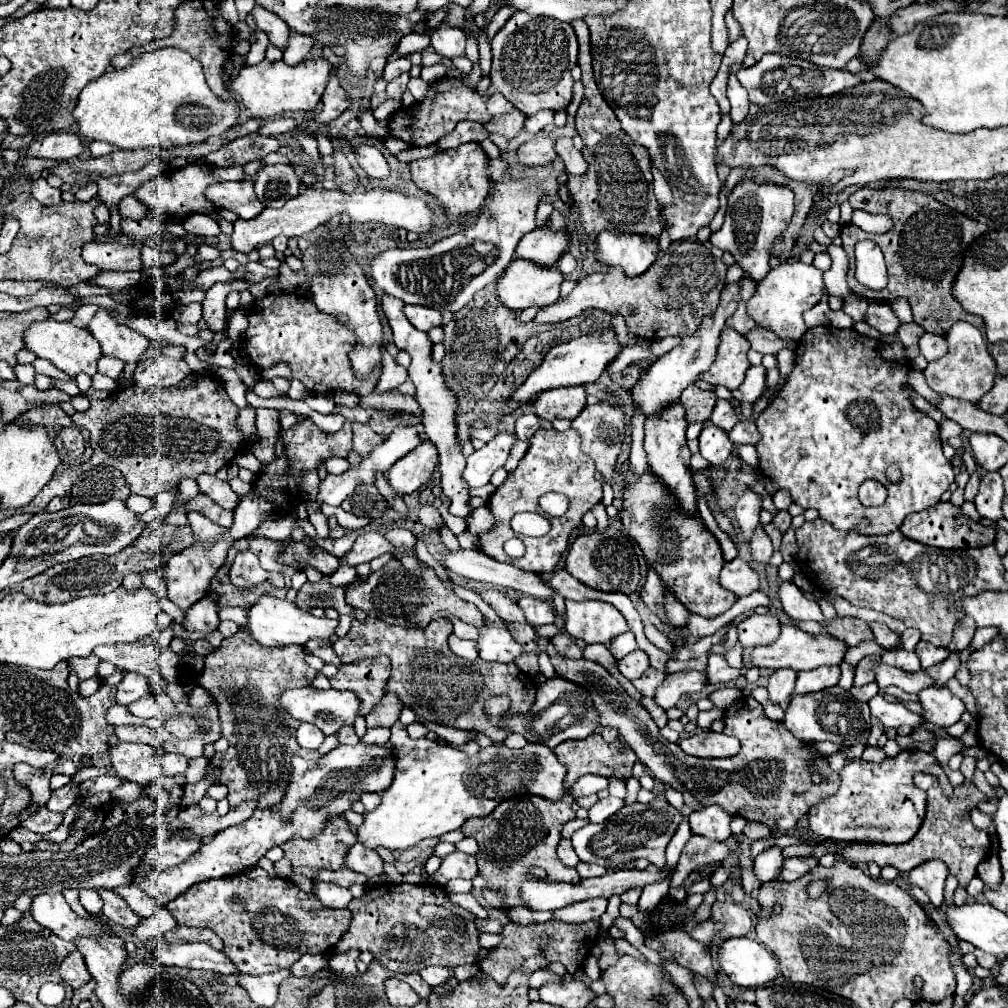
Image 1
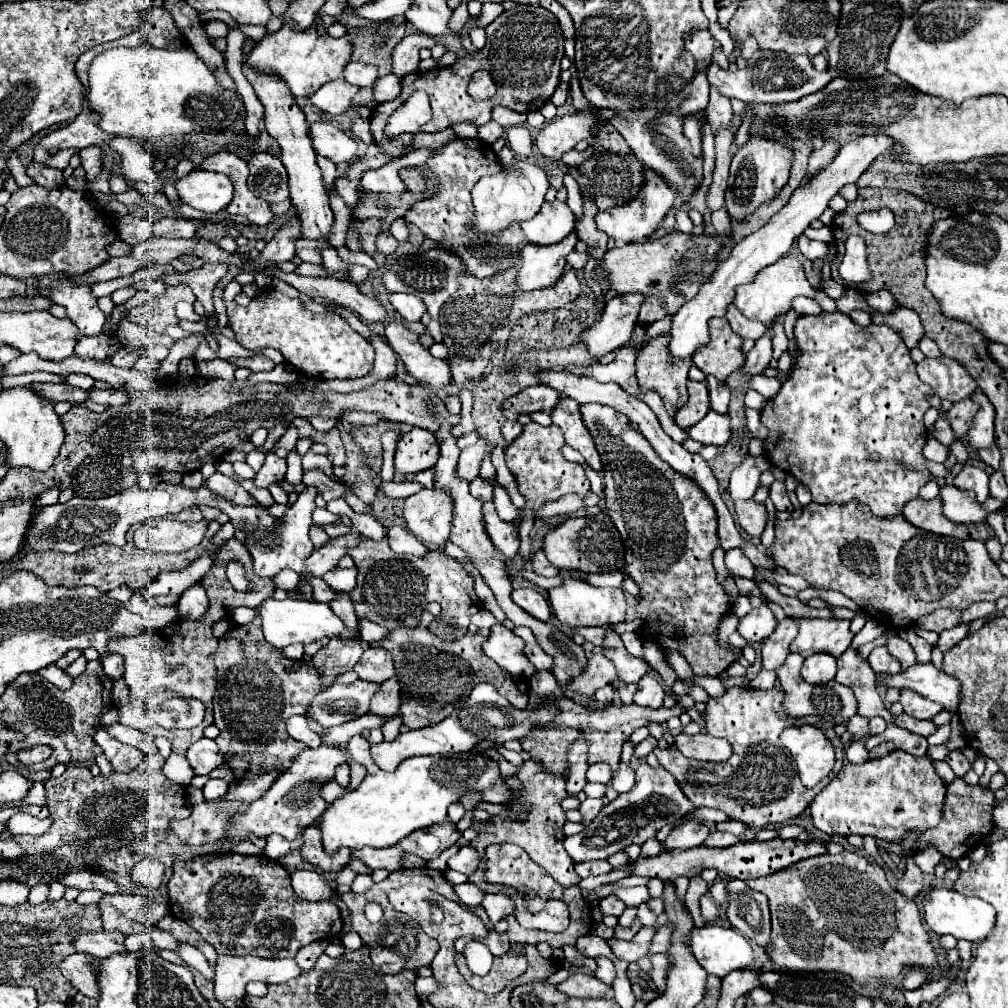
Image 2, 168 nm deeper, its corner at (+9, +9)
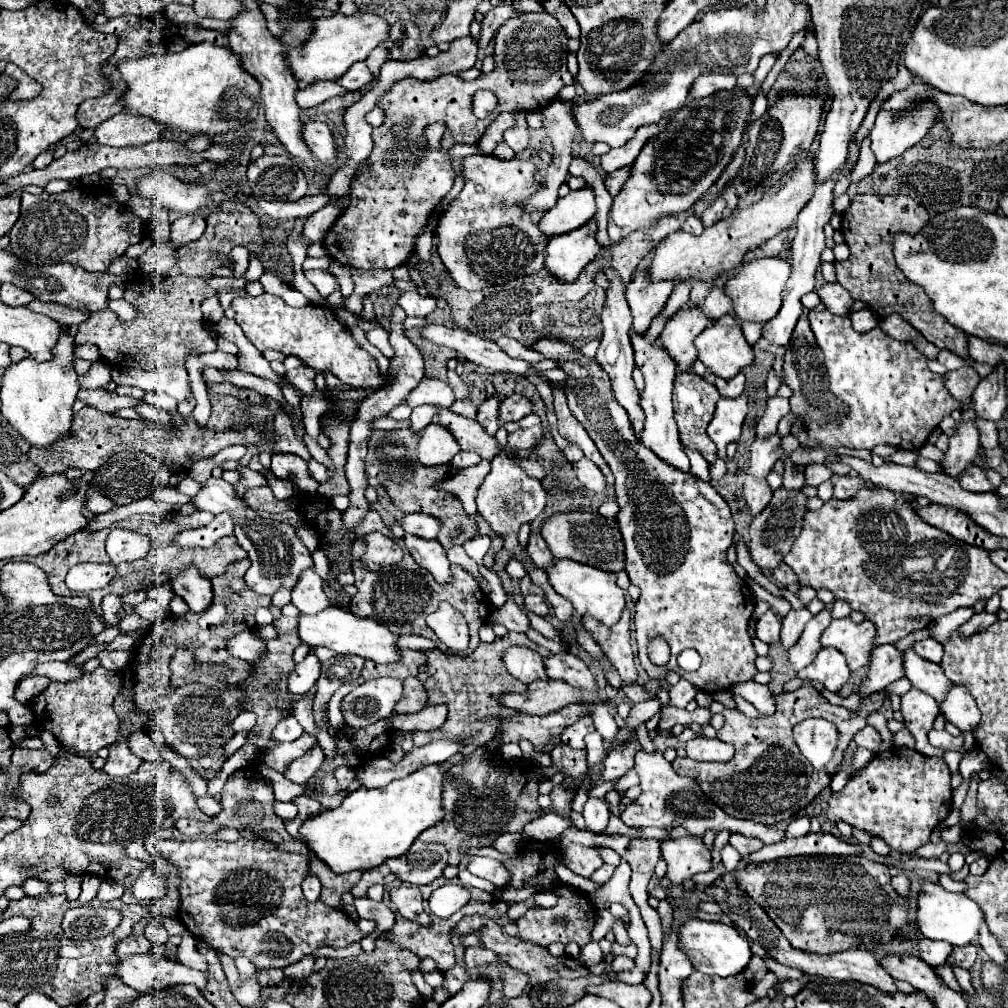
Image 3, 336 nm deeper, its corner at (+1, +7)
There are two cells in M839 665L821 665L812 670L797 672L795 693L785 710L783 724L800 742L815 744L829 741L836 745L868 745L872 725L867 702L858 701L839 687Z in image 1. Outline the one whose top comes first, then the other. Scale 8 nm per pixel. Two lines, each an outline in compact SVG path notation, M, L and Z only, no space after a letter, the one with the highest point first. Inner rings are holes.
M821 665L812 670L797 672L795 692L798 695L808 695L836 686L841 675L839 665Z
M836 686L817 693L798 695L793 693L785 710L783 724L800 742L815 744L829 741L836 745L868 745L872 725L871 711L867 702L858 701L846 690Z

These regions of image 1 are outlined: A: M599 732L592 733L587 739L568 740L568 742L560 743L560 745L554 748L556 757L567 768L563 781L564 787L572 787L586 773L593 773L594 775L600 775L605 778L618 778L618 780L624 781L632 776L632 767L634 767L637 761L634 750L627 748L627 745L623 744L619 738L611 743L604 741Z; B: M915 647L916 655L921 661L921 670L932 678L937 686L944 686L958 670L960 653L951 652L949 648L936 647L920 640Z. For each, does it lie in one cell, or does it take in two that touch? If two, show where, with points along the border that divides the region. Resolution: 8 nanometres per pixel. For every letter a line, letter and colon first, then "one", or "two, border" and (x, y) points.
A: one
B: two, border (951, 652), (943, 661), (931, 665), (925, 670)

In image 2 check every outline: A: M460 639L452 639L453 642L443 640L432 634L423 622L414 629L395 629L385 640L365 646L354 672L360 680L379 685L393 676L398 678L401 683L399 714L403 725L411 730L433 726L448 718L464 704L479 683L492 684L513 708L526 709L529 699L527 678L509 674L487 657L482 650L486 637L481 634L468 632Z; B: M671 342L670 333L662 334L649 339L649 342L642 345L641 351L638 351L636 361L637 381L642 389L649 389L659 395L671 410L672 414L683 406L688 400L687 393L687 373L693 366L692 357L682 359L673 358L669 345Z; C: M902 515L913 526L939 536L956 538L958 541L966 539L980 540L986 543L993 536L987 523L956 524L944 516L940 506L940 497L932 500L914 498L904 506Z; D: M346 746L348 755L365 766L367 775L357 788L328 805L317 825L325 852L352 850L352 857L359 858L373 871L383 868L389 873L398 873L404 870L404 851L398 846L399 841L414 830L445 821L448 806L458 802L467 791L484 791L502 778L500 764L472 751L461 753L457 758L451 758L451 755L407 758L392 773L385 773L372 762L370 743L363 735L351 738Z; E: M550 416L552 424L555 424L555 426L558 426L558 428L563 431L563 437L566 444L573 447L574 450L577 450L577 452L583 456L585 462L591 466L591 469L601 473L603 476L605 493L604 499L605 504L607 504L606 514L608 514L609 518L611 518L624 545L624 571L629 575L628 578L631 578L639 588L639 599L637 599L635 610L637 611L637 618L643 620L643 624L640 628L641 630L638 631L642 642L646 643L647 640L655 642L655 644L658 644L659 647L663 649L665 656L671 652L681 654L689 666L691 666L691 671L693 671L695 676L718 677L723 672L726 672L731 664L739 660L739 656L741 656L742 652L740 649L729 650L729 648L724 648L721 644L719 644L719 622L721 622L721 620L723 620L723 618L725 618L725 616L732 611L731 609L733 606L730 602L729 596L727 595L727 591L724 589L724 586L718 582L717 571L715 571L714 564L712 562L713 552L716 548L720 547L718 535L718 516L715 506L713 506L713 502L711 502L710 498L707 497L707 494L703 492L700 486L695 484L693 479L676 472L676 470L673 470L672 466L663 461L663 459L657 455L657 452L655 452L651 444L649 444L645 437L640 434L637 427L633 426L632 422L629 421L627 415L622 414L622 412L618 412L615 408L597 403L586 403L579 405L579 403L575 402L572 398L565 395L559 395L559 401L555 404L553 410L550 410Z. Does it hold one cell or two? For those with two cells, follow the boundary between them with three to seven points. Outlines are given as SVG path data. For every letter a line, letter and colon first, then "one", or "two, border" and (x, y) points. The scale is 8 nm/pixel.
A: two, border (371, 645), (381, 646), (391, 655), (396, 675)
B: one
C: one
D: two, border (397, 845), (380, 848), (365, 846), (352, 851)
E: two, border (580, 405), (578, 411), (582, 424), (594, 442), (601, 462), (601, 472)

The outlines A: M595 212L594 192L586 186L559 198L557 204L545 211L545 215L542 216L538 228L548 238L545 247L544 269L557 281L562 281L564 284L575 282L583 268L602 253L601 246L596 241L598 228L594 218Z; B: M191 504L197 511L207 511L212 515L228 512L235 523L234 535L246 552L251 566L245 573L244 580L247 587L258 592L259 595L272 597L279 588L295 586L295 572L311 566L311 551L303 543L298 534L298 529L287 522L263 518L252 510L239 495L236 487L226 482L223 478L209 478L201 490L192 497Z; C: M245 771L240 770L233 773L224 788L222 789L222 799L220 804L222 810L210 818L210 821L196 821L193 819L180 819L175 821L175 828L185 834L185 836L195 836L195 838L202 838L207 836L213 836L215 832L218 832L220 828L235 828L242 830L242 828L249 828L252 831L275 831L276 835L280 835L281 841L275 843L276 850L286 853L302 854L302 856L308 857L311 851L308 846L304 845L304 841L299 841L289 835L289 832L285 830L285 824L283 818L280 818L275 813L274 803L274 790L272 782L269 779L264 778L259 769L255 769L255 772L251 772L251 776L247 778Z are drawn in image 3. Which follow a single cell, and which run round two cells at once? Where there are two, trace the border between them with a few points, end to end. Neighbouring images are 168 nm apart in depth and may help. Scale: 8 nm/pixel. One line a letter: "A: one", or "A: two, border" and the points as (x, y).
A: two, border (593, 217), (571, 231), (553, 235), (548, 239)
B: one
C: one

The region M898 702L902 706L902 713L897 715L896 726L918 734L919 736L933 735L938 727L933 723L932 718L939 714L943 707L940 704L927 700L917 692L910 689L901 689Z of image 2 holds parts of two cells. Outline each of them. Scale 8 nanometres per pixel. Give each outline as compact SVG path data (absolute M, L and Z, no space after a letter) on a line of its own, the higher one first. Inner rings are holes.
M901 689L898 702L902 706L902 713L912 716L916 720L932 720L943 707L940 704L927 700L917 692L910 689Z
M899 713L895 719L898 728L904 728L905 730L909 730L909 732L913 732L913 734L924 736L926 739L927 736L933 735L938 729L932 720L916 720L905 713Z

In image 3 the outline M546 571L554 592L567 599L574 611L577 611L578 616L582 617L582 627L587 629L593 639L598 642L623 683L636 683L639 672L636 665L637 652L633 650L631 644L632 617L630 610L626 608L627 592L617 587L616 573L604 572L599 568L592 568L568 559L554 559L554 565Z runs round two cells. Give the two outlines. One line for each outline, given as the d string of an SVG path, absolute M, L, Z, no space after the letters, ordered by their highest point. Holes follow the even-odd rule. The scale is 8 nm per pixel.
M554 559L554 565L546 571L554 592L567 599L579 617L589 615L606 626L611 626L621 619L622 612L627 609L627 592L617 587L616 573L604 572L568 559Z
M625 609L621 619L611 626L606 626L592 616L582 616L582 627L598 642L602 652L626 684L636 683L639 679L637 652L631 644L631 626L632 617L628 609Z

